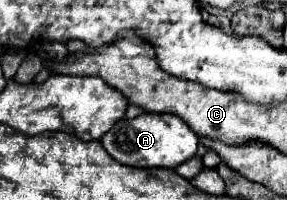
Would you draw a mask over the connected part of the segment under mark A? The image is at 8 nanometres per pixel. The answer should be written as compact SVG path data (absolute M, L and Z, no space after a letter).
M143 112L133 120L119 120L101 138L105 150L121 164L139 168L171 168L175 170L183 162L191 160L197 152L199 138L193 130L179 118L171 114L149 114Z

